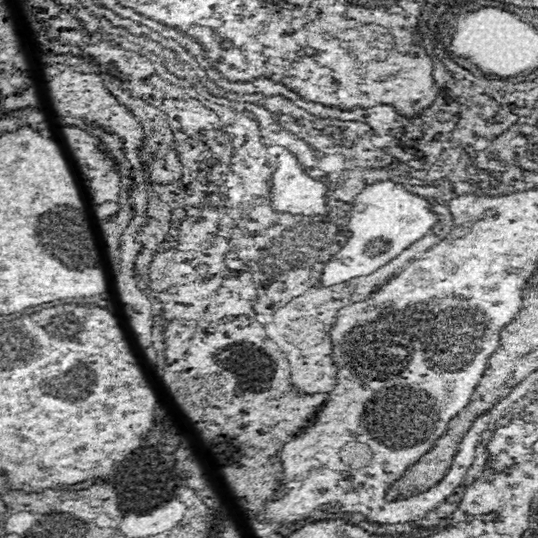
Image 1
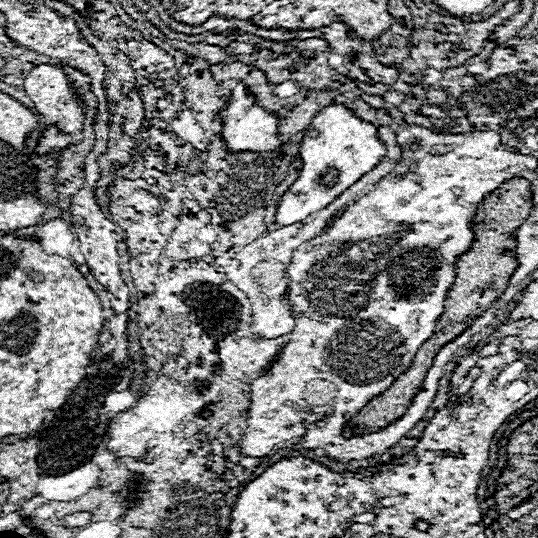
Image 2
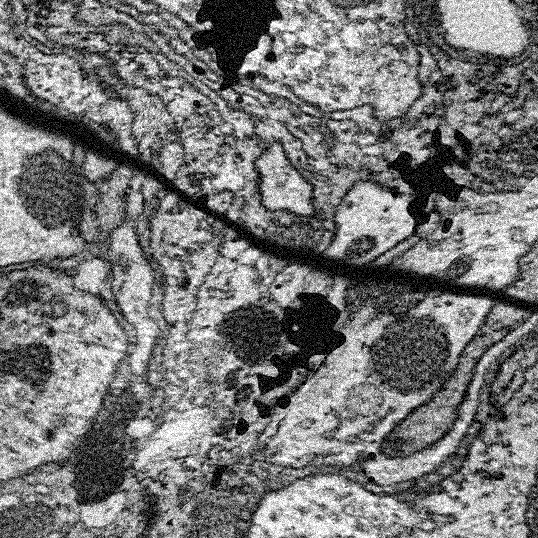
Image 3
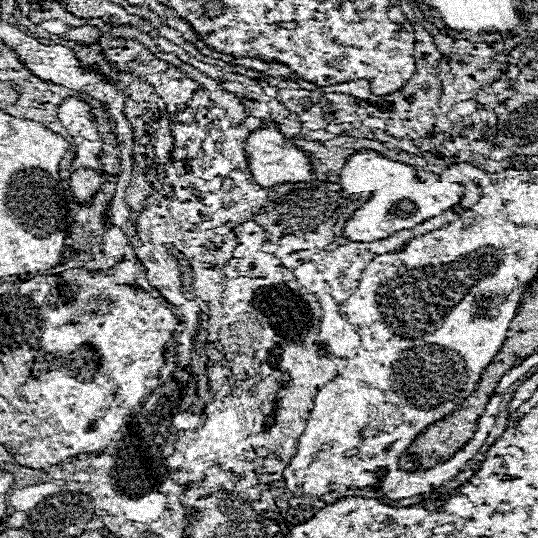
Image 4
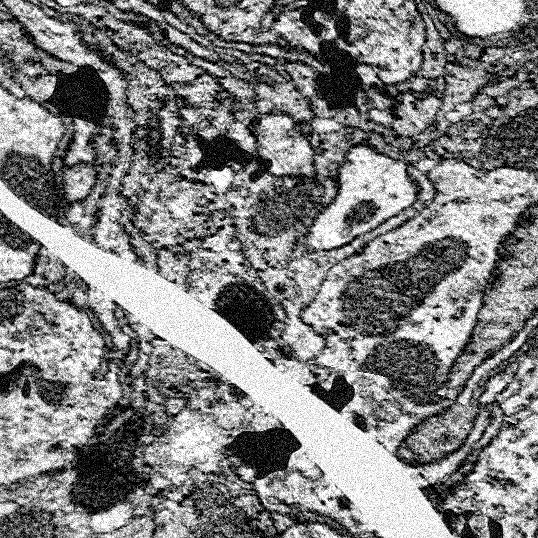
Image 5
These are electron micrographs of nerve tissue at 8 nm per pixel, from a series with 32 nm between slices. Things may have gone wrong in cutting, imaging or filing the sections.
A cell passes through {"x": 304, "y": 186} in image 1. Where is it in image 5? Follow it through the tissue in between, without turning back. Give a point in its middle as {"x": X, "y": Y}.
{"x": 282, "y": 149}

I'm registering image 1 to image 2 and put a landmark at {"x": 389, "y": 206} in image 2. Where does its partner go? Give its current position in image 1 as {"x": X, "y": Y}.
{"x": 436, "y": 273}

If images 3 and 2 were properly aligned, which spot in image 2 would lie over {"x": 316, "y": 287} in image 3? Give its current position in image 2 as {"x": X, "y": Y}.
{"x": 270, "y": 277}

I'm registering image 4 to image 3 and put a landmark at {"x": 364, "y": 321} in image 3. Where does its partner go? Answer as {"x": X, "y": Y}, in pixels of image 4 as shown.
{"x": 381, "y": 341}

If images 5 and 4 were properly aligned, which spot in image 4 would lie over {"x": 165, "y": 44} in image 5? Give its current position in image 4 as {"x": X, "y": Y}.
{"x": 154, "y": 59}

